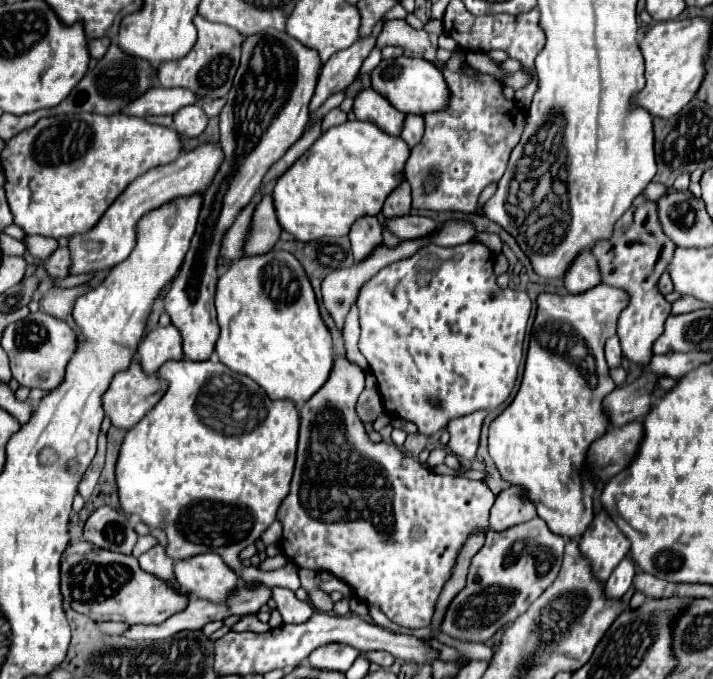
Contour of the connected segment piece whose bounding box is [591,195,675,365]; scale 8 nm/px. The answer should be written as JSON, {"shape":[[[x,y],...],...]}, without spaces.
{"shape":[[[637,195],[631,209],[615,223],[613,237],[607,241],[597,241],[597,245],[591,249],[599,263],[601,283],[625,289],[625,293],[629,293],[629,305],[621,311],[617,321],[617,335],[621,339],[623,355],[639,365],[651,361],[651,345],[663,333],[663,323],[671,315],[671,305],[661,295],[657,283],[673,259],[673,249],[673,241],[669,241],[661,229],[657,201],[649,201],[645,195]]]}

